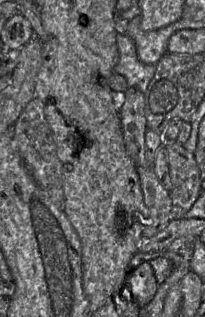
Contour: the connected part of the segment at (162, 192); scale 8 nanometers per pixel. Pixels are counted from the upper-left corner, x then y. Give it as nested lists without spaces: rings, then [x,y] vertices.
[[[153,166],[136,167],[143,200],[149,209],[149,218],[144,224],[142,236],[152,237],[164,230],[170,222],[172,200],[170,192],[157,178]]]

